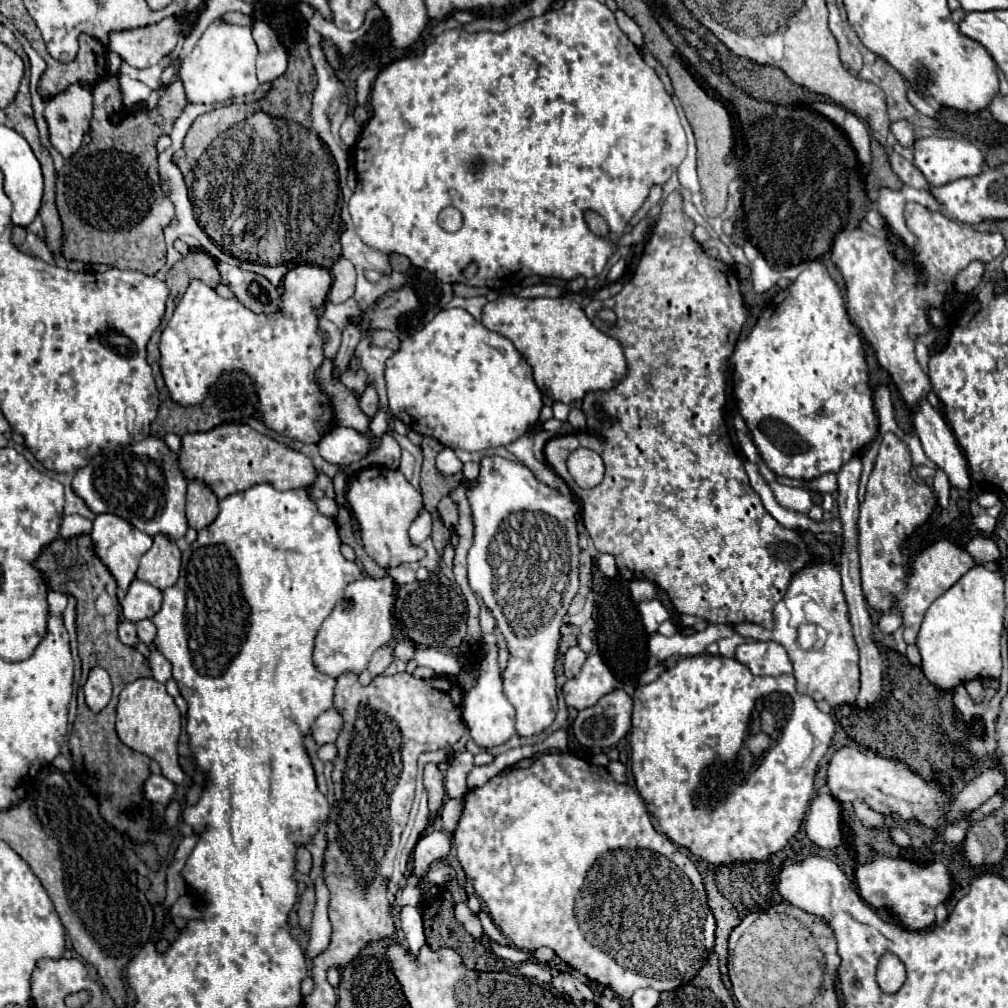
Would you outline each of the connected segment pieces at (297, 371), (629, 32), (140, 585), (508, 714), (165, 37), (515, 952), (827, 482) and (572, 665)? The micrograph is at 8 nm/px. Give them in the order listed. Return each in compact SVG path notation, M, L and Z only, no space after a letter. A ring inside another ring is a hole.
M301 263L287 271L287 275L281 281L281 287L283 293L279 297L279 311L253 313L247 307L243 307L235 297L223 299L213 289L205 287L205 283L191 281L183 299L175 307L173 317L169 319L169 323L161 333L159 367L171 399L183 407L203 405L203 401L207 399L207 389L213 387L217 379L221 379L223 371L225 373L243 371L251 377L257 389L257 405L255 405L257 421L289 439L297 439L301 443L319 443L325 433L337 427L331 407L331 395L321 389L315 377L317 369L325 361L323 345L327 341L325 331L319 329L317 309L321 309L327 301L331 287L331 273L325 267Z
M617 11L615 17L617 17L617 23L619 23L621 31L625 31L625 35L627 35L637 47L641 47L641 45L643 45L643 35L641 35L637 23L635 23L631 17L627 17L623 11Z
M135 579L121 601L125 619L137 623L141 619L151 619L161 609L161 591L145 581Z
M483 643L481 645L481 659L477 663L477 681L471 691L463 695L463 721L471 731L471 737L481 747L493 747L505 743L515 733L515 709L503 695L503 683L501 683L501 669L499 669L499 647L495 643Z
M167 17L155 25L121 31L111 35L111 51L123 57L125 63L137 69L157 65L169 55L179 39L179 23L175 17Z
M489 941L491 943L491 949L495 951L495 955L497 957L503 957L503 959L507 959L507 957L513 957L513 961L527 961L527 959L531 959L531 955L529 953L521 953L519 949L515 949L515 947L505 947L505 945L501 945L501 943L497 943L497 941Z
M834 473L824 474L821 477L811 481L793 480L785 477L777 477L776 479L781 484L794 487L801 487L804 489L807 489L808 487L808 489L810 490L816 489L821 494L833 493L837 490L837 477Z
M571 647L567 653L565 653L565 677L567 679L573 679L581 673L581 667L585 663L587 655L579 649L579 647Z

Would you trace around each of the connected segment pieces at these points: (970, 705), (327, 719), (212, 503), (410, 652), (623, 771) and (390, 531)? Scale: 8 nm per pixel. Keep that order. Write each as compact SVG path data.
M959 685L959 687L953 689L953 701L955 701L955 707L963 713L963 717L965 717L967 723L969 723L973 717L981 717L981 715L985 713L985 705L975 705L975 703L969 699L969 695L967 695L967 691L965 691L963 685Z
M327 709L315 719L311 727L311 737L315 739L317 747L321 747L325 743L335 743L339 731L341 731L341 717L337 715L337 711Z
M189 481L187 487L187 523L195 531L209 527L219 515L217 497L201 481Z
M397 643L397 647L395 647L395 657L399 657L401 661L405 661L405 659L413 659L415 657L415 645L413 643Z
M619 760L610 762L608 765L608 771L611 773L611 776L615 779L615 781L620 783L628 782L627 768Z
M381 465L367 467L359 471L351 479L351 487L347 491L349 507L359 523L359 535L367 555L383 569L403 565L403 563L417 563L425 557L425 549L413 545L409 539L409 525L423 509L423 499L417 489L403 477L398 469L391 470Z

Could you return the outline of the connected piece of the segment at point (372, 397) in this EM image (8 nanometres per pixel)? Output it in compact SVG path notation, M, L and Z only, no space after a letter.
M373 383L367 385L367 389L363 391L361 395L361 409L365 415L373 417L377 413L377 407L379 407L379 395L377 395L377 389Z

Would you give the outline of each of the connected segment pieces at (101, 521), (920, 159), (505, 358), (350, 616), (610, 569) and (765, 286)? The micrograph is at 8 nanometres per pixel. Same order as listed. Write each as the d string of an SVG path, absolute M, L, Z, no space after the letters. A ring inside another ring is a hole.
M101 513L101 515L95 517L91 535L93 535L93 541L97 543L97 555L101 555L101 561L109 567L109 571L117 579L119 589L127 591L129 583L135 579L137 567L139 567L139 559L151 549L151 543L153 543L151 537L145 535L143 531L135 529L125 519L117 517L117 515L111 515L111 513Z
M921 137L913 145L915 167L925 175L931 185L945 185L961 177L975 177L981 173L985 157L983 153L965 139L941 139L941 137Z
M463 309L439 311L421 331L405 339L401 349L387 361L385 381L393 417L401 419L413 431L437 439L445 447L463 451L485 451L517 441L533 431L543 407L533 371L513 343L483 327Z
M363 577L345 589L343 601L339 601L333 607L331 615L323 621L315 637L313 663L321 673L337 679L343 673L359 675L367 669L373 651L379 649L381 645L387 645L393 637L393 627L391 627L393 591L395 591L395 581L391 577L385 579Z
M603 553L601 557L599 557L599 569L607 575L607 577L615 577L617 575L617 565L615 565L615 557L613 555L609 555L609 553Z
M759 255L751 263L751 281L753 281L755 293L765 293L765 291L773 289L779 279L781 279L781 273L777 269L773 269L763 255Z

